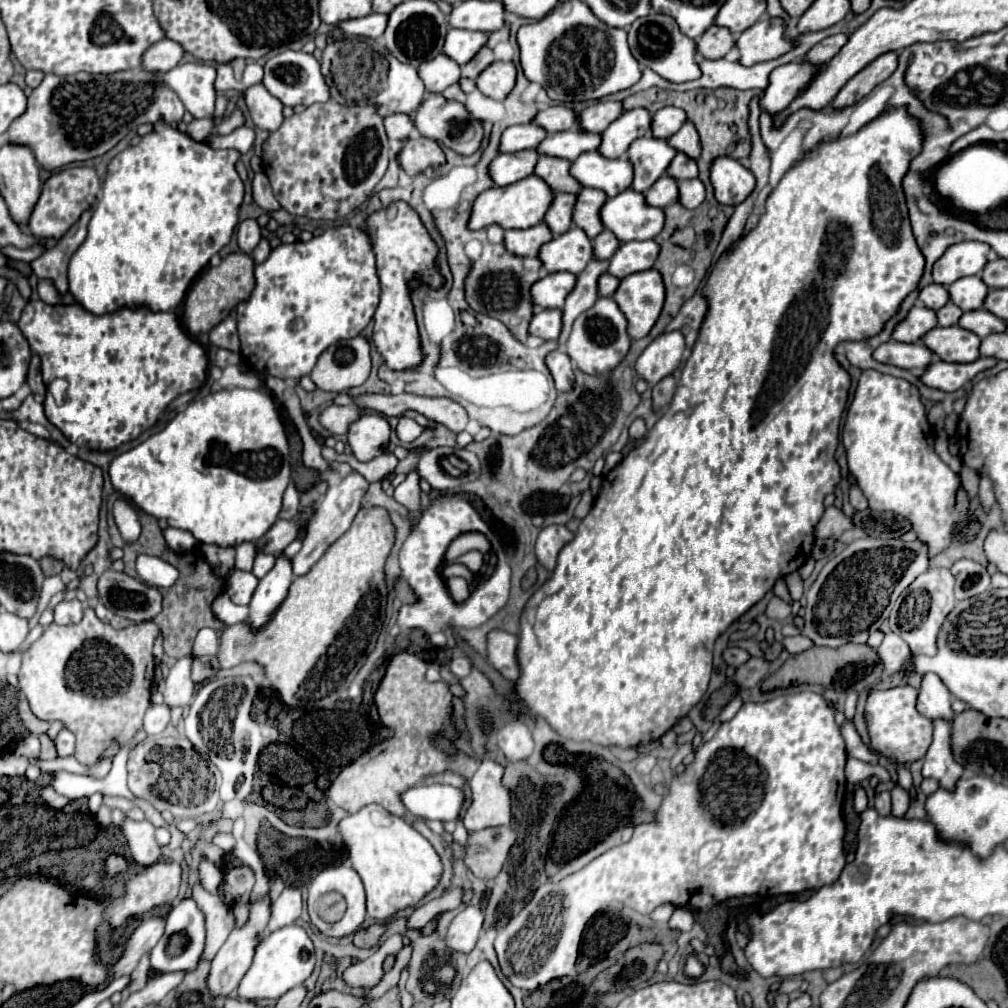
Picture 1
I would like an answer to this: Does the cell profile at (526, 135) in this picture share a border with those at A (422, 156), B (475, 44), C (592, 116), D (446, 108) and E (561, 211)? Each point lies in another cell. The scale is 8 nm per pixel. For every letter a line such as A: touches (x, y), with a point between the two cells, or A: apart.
A: apart
B: apart
C: apart
D: apart
E: apart

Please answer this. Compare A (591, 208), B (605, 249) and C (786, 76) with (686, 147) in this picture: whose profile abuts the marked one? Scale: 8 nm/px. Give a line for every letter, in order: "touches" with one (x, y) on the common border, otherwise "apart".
A: apart
B: apart
C: apart

